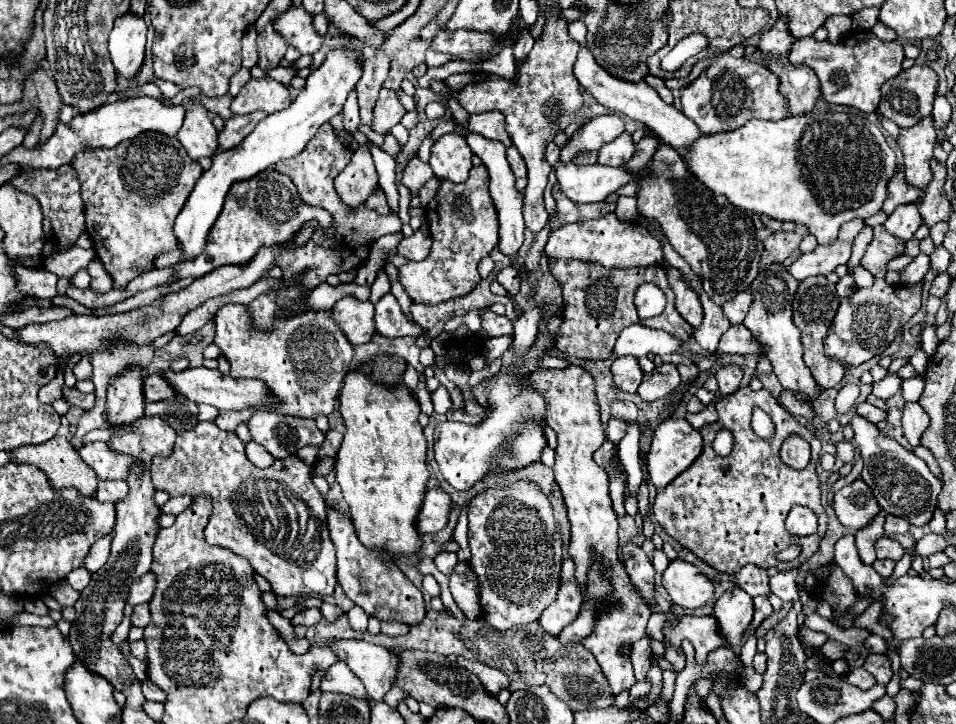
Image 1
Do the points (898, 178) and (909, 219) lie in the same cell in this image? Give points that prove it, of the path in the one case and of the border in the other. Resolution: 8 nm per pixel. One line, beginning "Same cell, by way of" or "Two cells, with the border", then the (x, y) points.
Two cells, with the border (889, 216), (899, 205), (916, 204)

